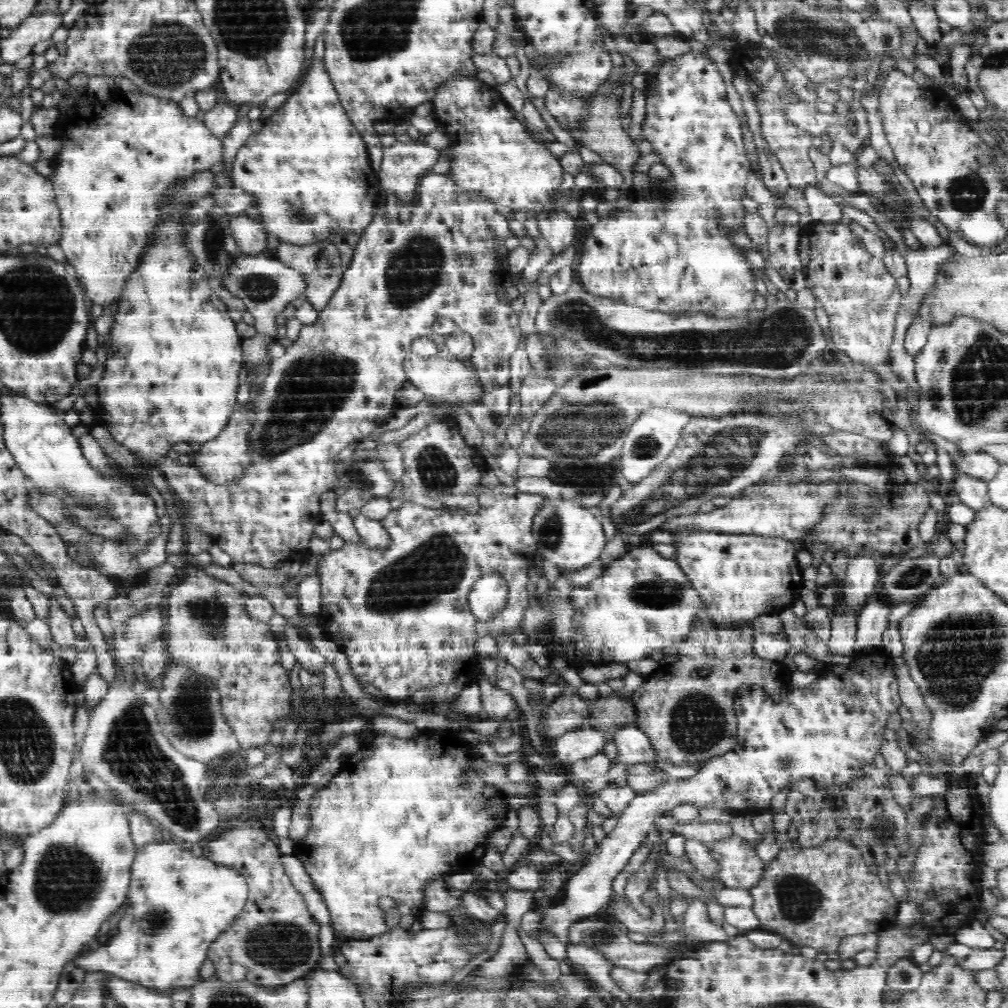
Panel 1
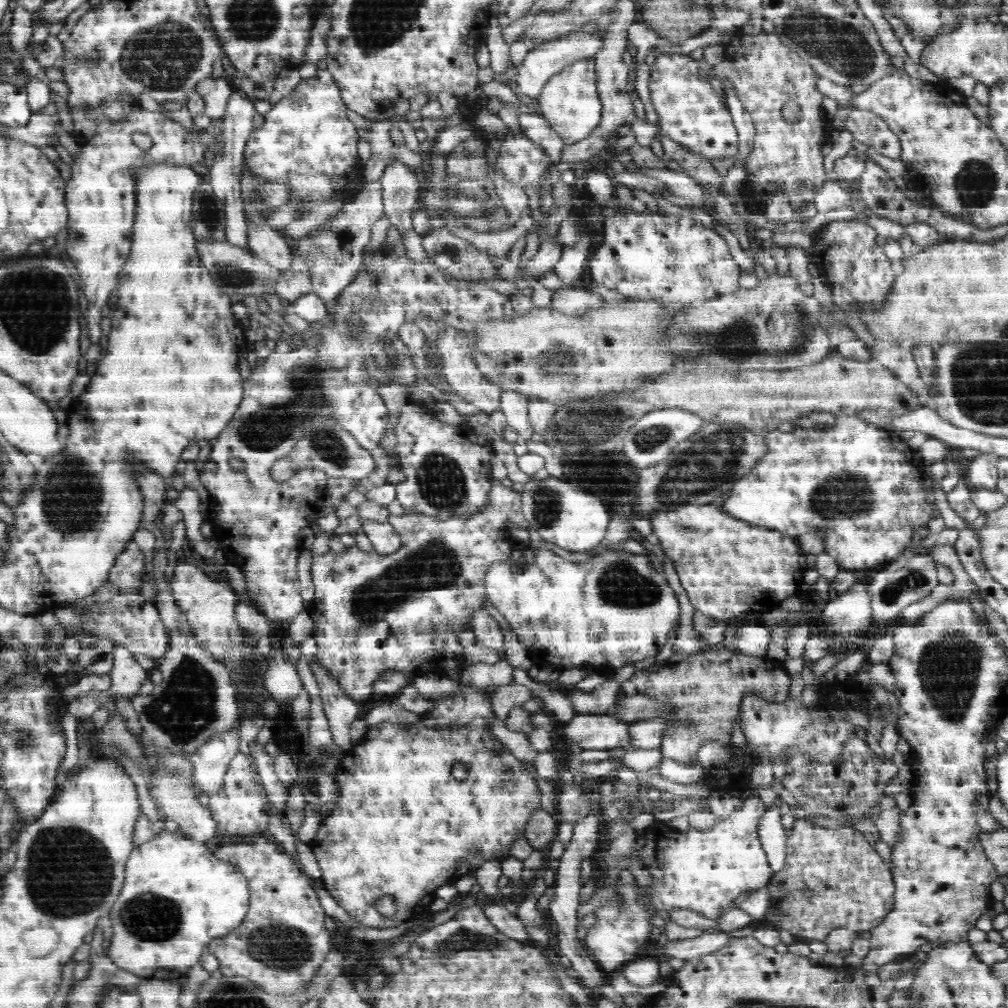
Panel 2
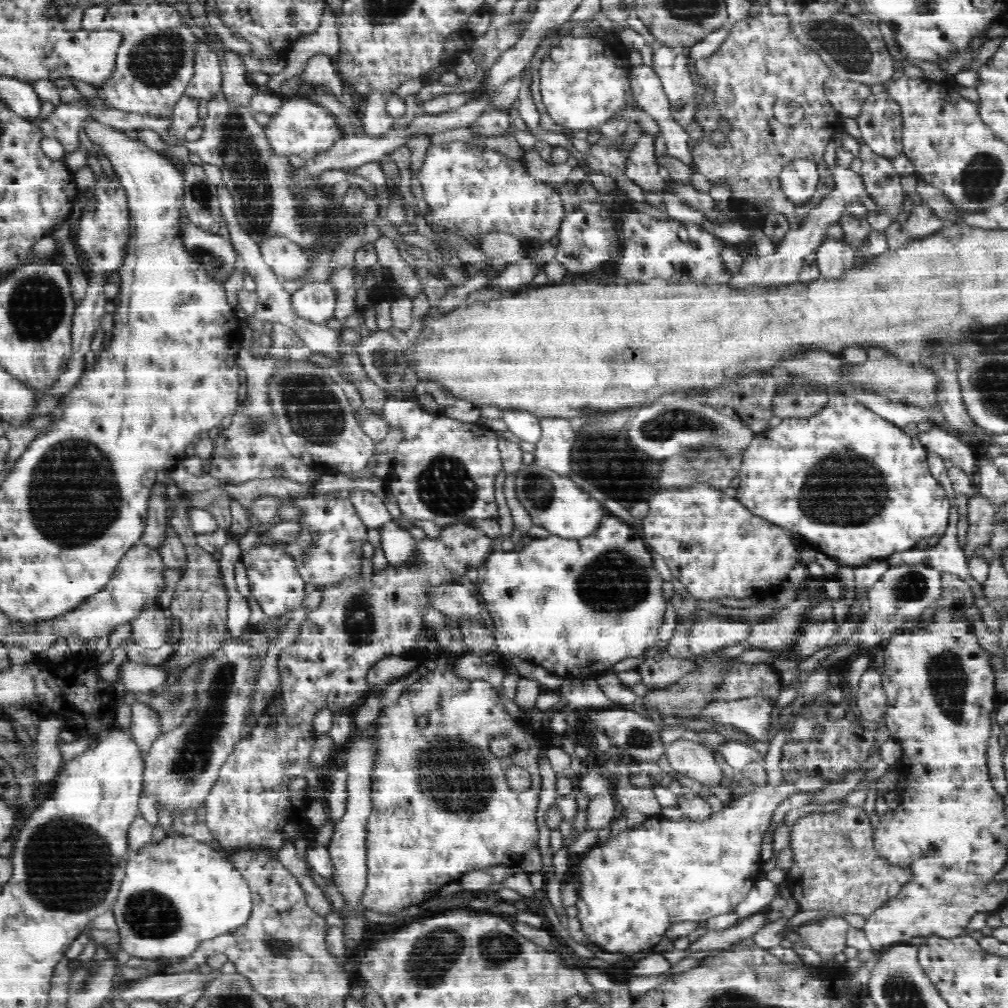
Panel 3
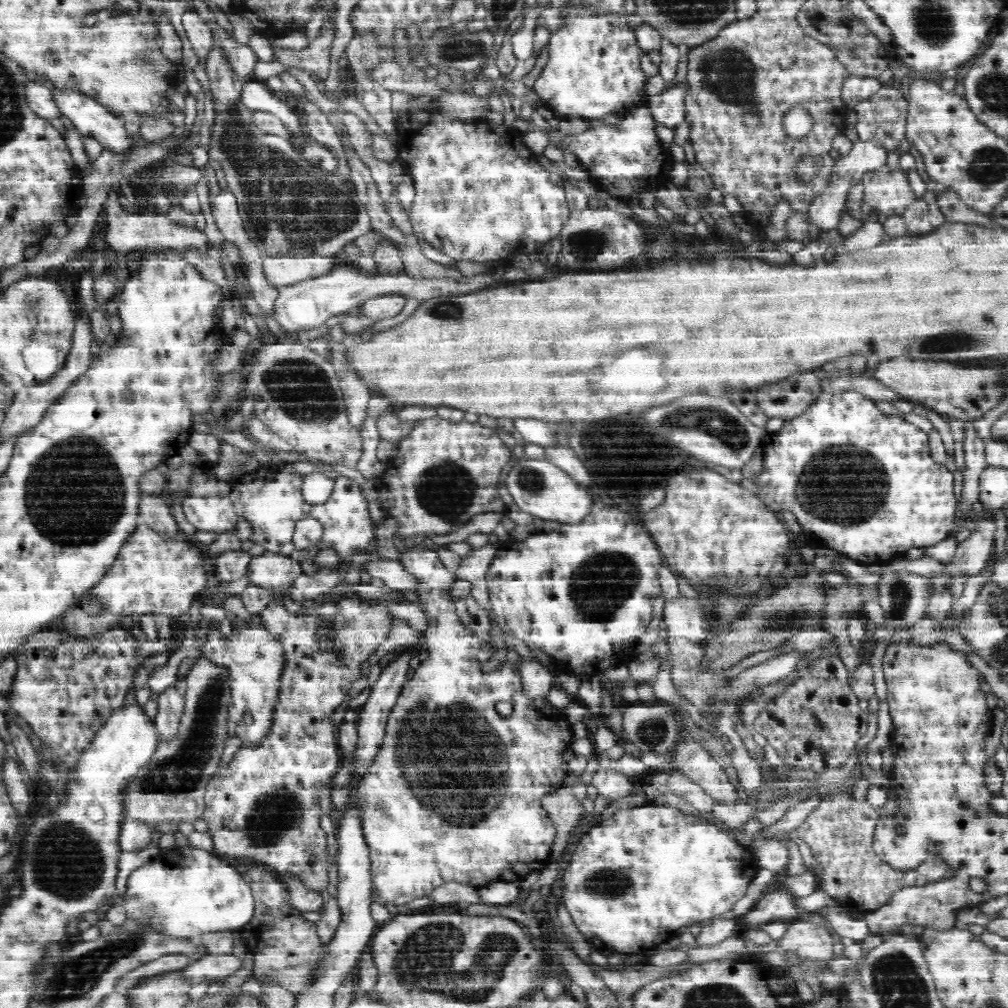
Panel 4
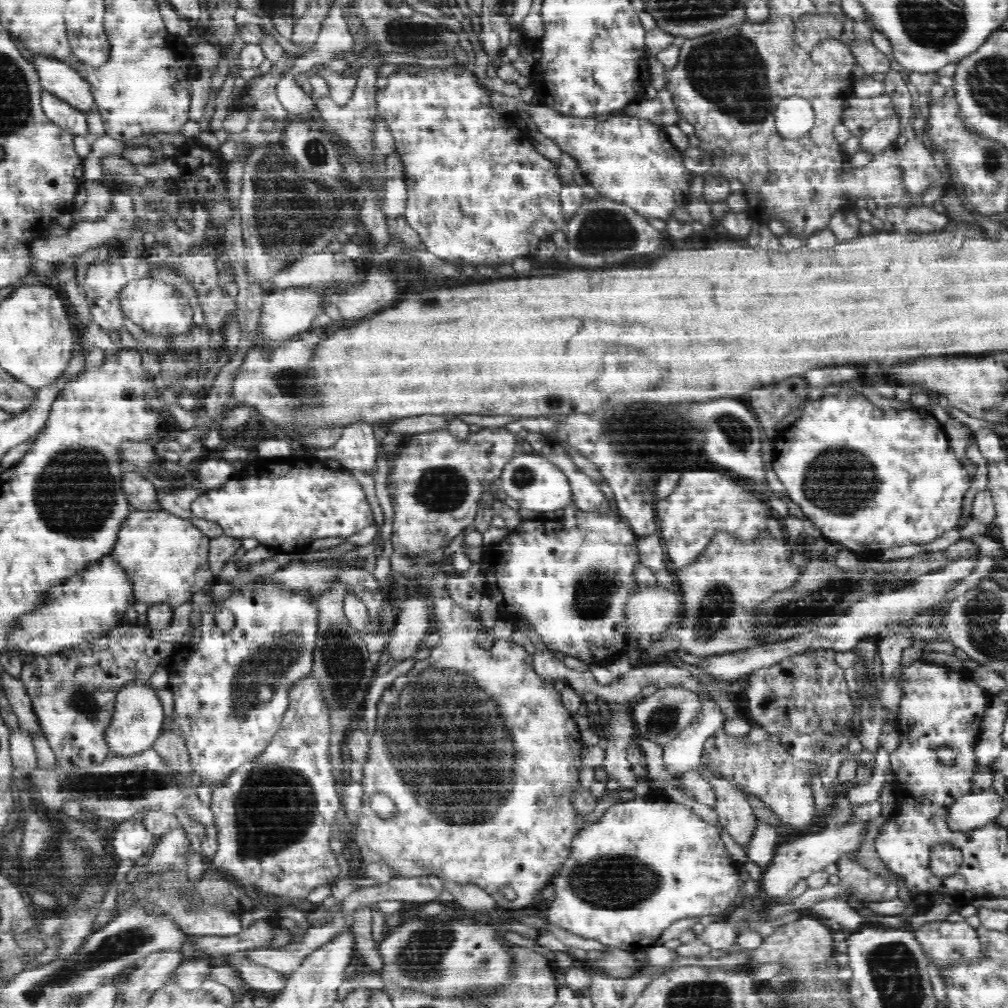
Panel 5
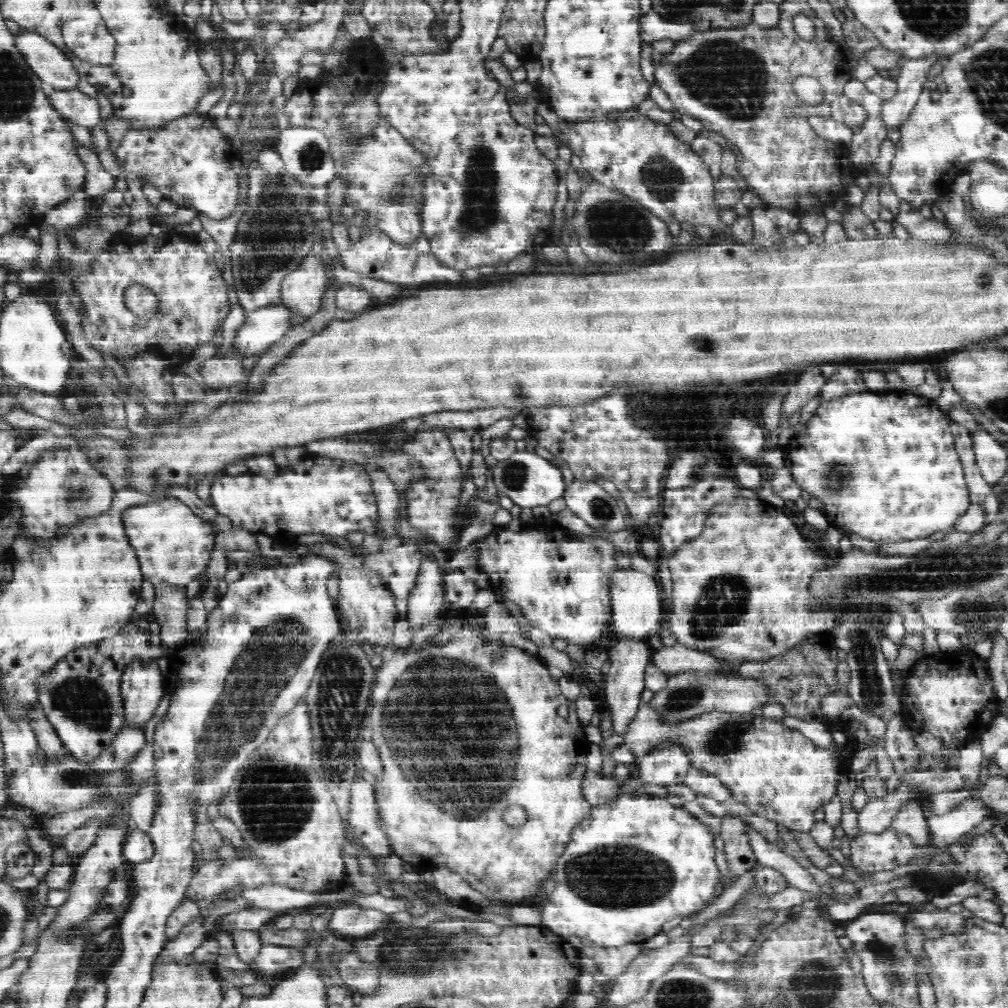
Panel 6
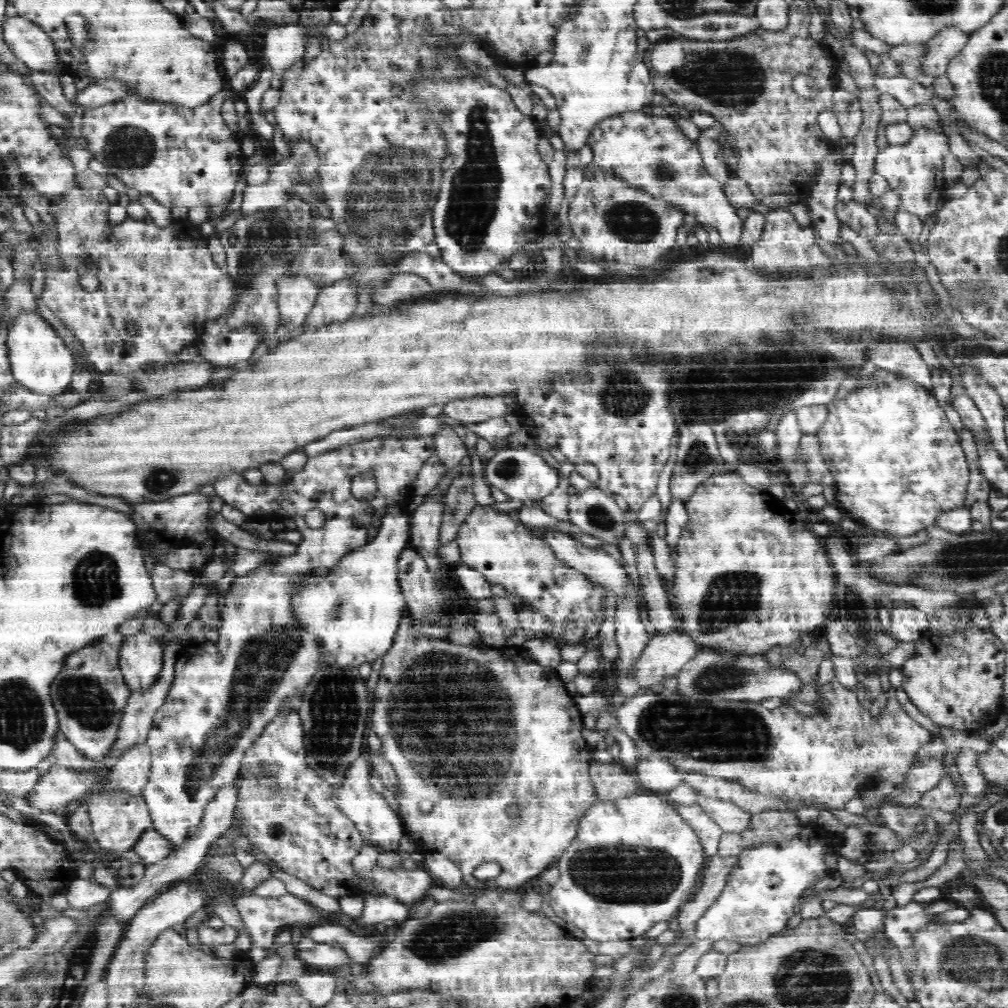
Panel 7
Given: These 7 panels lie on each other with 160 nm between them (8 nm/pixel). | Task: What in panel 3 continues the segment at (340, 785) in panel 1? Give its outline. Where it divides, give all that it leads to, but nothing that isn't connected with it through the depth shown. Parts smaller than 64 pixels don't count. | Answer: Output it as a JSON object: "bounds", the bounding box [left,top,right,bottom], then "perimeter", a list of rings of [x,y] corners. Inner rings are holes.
{"bounds":[361,640,556,914],"perimeter":[[[454,640],[447,648],[438,647],[423,654],[422,664],[428,668],[426,676],[414,680],[414,684],[398,696],[398,703],[381,710],[375,720],[373,811],[365,826],[368,876],[361,908],[378,914],[398,914],[404,908],[421,906],[430,894],[438,892],[448,882],[456,882],[471,870],[498,865],[518,868],[518,864],[525,860],[525,852],[538,848],[536,810],[542,788],[542,752],[546,752],[550,740],[556,740],[554,728],[550,728],[549,722],[540,730],[528,728],[526,712],[523,712],[524,716],[514,716],[514,712],[506,711],[506,701],[509,700],[504,696],[504,690],[498,692],[498,688],[486,680],[466,680],[466,676],[458,676],[454,664],[466,654]],[[421,716],[430,722],[428,728],[422,730],[416,725],[416,719]],[[496,736],[514,740],[516,752],[508,758],[496,758],[488,748],[488,742]],[[516,764],[530,772],[532,778],[530,788],[522,792],[510,789],[506,782],[506,770]]]}

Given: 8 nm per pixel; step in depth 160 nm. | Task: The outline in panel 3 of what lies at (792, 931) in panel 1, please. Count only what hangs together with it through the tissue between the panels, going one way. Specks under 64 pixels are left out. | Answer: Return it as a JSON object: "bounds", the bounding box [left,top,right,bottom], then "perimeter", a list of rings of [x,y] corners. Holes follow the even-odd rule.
{"bounds":[782,806,913,921],"perimeter":[[[842,806],[840,812],[834,814],[834,820],[838,822],[838,830],[828,830],[828,814],[810,813],[794,821],[789,834],[789,847],[793,852],[793,865],[788,870],[785,880],[782,882],[790,887],[792,898],[796,900],[799,908],[804,912],[822,912],[824,919],[830,919],[834,914],[844,916],[845,914],[857,914],[864,921],[881,906],[890,902],[900,889],[913,879],[910,869],[894,866],[884,860],[874,846],[874,830],[860,830],[870,823],[868,815],[860,806]]]}

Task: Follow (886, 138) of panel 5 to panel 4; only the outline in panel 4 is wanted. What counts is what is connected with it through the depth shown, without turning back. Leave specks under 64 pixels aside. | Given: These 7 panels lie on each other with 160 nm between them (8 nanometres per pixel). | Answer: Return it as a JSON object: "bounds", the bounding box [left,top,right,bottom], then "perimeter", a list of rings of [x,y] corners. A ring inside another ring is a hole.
{"bounds":[809,141,888,232],"perimeter":[[[858,141],[853,144],[852,151],[835,162],[833,175],[830,178],[830,186],[826,188],[818,199],[809,206],[809,222],[812,227],[815,225],[822,231],[827,232],[836,229],[842,218],[844,208],[848,201],[851,189],[862,183],[863,177],[868,171],[874,171],[887,164],[888,150],[874,144],[873,142]]]}

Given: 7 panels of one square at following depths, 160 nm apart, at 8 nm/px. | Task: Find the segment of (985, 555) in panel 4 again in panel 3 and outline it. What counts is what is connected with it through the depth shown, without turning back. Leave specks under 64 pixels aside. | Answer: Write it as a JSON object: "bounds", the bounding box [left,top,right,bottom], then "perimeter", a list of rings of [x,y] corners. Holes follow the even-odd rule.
{"bounds":[964,493,996,557],"perimeter":[[[978,493],[969,498],[967,502],[967,516],[969,526],[967,532],[967,542],[964,552],[971,557],[973,550],[988,545],[996,524],[996,506],[984,495]]]}

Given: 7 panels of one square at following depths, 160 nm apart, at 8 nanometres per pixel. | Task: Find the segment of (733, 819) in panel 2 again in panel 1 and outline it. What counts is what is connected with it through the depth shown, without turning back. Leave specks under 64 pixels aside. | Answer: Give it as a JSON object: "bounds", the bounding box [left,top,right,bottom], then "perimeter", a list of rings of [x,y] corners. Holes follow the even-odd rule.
{"bounds":[708,835,767,890],"perimeter":[[[738,835],[723,837],[722,840],[716,840],[714,844],[708,845],[708,851],[720,865],[720,880],[726,880],[728,886],[750,890],[756,886],[758,880],[764,875],[767,863],[762,862],[756,854],[756,847],[747,840]]]}

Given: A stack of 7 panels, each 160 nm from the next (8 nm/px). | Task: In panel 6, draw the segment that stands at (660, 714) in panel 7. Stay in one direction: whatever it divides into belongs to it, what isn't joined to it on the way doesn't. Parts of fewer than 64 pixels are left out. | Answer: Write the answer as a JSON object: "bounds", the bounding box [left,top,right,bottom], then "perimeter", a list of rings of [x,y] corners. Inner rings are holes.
{"bounds":[623,702,848,832],"perimeter":[[[651,702],[641,705],[634,720],[627,725],[623,742],[628,750],[641,758],[666,742],[678,743],[686,751],[691,768],[716,776],[724,786],[731,790],[731,796],[745,804],[756,816],[774,821],[792,831],[810,832],[817,822],[814,812],[820,804],[826,804],[837,795],[837,785],[840,775],[848,773],[848,756],[844,748],[838,748],[835,743],[827,751],[817,747],[798,730],[786,730],[780,722],[768,722],[762,718],[752,718],[750,714],[722,713],[713,711],[693,717],[678,725],[663,725]]]}

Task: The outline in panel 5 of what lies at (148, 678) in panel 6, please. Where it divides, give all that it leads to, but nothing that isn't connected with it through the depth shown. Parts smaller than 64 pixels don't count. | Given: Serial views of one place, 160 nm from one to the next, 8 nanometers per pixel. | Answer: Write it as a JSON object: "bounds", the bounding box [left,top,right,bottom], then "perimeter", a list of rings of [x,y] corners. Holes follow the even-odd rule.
{"bounds":[105,684,165,756],"perimeter":[[[134,684],[132,688],[125,688],[124,686],[122,689],[121,692],[118,692],[114,716],[112,716],[112,721],[110,721],[109,727],[106,729],[105,740],[108,741],[109,754],[115,754],[115,756],[134,756],[134,754],[140,754],[140,752],[146,752],[148,749],[153,748],[155,740],[163,731],[162,723],[165,720],[165,715],[158,696],[152,692],[152,687]]]}

